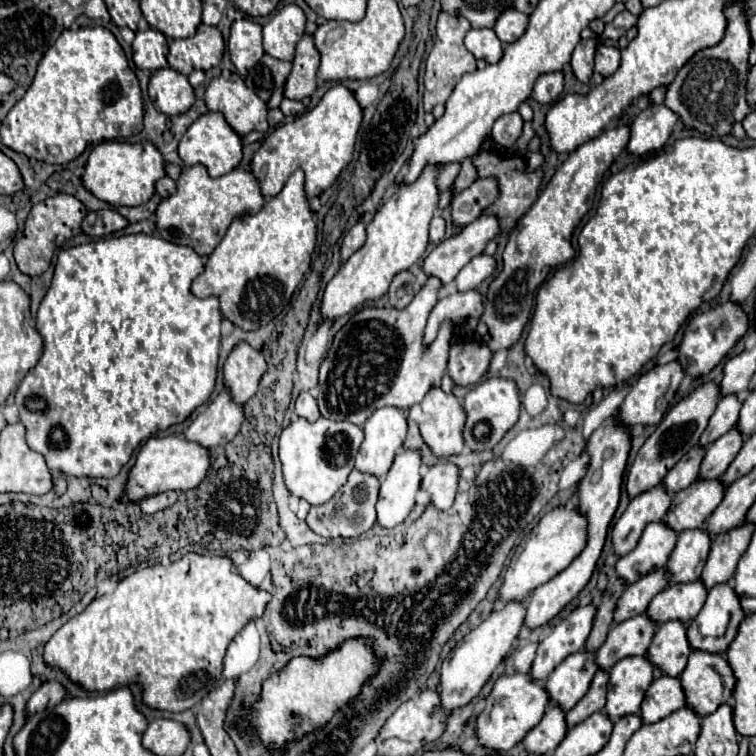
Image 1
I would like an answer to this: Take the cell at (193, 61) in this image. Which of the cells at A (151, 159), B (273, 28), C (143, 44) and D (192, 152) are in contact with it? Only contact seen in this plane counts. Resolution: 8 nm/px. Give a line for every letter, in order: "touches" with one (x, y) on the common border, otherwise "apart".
A: apart
B: apart
C: touches (167, 54)
D: apart

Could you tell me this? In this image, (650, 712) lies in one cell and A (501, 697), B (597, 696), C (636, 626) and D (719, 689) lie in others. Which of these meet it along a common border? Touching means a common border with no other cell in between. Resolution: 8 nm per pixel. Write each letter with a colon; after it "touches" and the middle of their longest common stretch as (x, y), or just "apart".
A: apart
B: apart
C: apart
D: touches (682, 691)

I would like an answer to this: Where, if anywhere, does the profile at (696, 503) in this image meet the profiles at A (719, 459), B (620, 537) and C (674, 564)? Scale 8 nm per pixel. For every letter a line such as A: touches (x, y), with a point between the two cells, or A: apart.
A: touches (709, 479)
B: touches (667, 508)
C: touches (690, 530)

